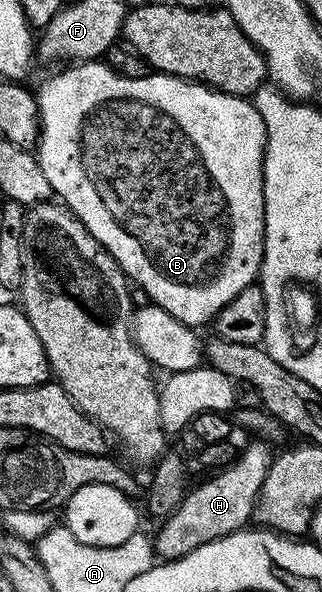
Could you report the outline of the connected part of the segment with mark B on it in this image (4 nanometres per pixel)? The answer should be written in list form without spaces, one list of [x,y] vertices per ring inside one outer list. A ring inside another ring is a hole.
[[[85,61],[75,65],[65,66],[57,75],[52,75],[44,84],[41,85],[40,91],[35,92],[36,104],[40,106],[40,138],[38,140],[38,158],[40,160],[40,168],[42,173],[46,173],[46,181],[50,181],[53,196],[58,197],[59,202],[63,203],[72,214],[77,215],[82,221],[82,225],[92,236],[100,242],[102,246],[108,250],[114,257],[114,261],[124,271],[125,276],[133,284],[136,283],[149,295],[151,302],[155,306],[166,309],[166,313],[170,313],[170,317],[174,317],[178,321],[182,321],[193,329],[200,329],[203,323],[211,324],[215,320],[216,314],[225,307],[230,301],[234,301],[234,297],[238,297],[238,293],[242,293],[242,289],[253,286],[257,282],[260,266],[264,260],[264,150],[266,149],[266,125],[264,119],[258,113],[255,102],[249,101],[242,95],[227,95],[224,91],[217,91],[210,87],[205,87],[202,83],[197,83],[190,79],[179,79],[177,75],[161,75],[159,73],[149,73],[141,79],[131,79],[130,77],[122,77],[117,71],[112,70],[104,61]]]

